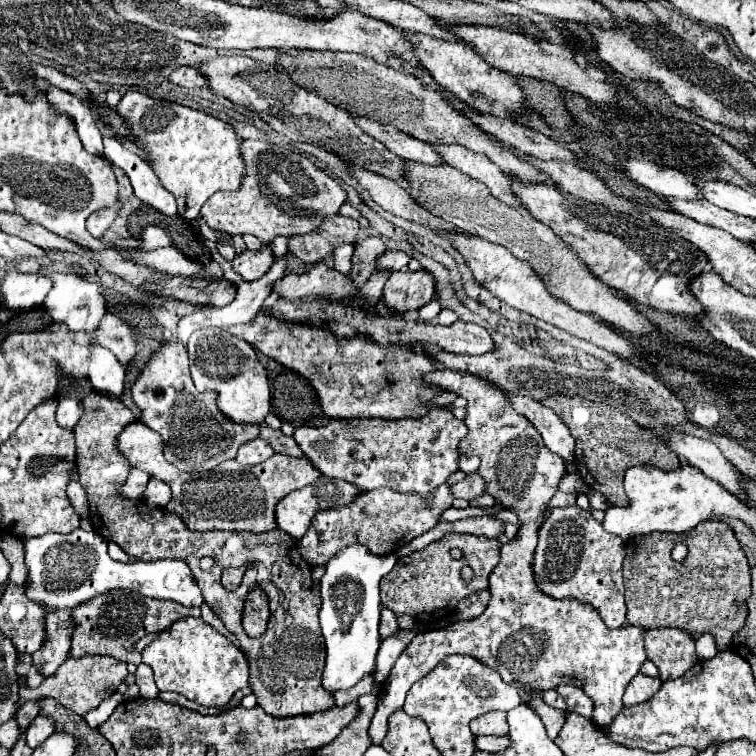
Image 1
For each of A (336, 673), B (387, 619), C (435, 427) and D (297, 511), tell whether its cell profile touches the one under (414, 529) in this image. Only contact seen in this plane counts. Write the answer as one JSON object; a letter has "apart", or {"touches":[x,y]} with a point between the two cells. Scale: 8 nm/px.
{"A":{"touches":[360,544]},"B":"apart","C":{"touches":[396,491]},"D":{"touches":[327,509]}}

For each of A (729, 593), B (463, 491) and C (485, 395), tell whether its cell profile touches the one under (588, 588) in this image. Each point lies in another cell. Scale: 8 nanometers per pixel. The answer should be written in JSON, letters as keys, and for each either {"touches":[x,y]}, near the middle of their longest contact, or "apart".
{"A":{"touches":[623,581]},"B":"apart","C":{"touches":[565,597]}}

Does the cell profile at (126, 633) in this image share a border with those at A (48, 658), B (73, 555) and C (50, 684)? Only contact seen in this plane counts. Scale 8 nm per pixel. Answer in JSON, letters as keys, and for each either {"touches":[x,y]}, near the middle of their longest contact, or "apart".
{"A":{"touches":[69,633]},"B":{"touches":[137,594]},"C":{"touches":[100,655]}}

